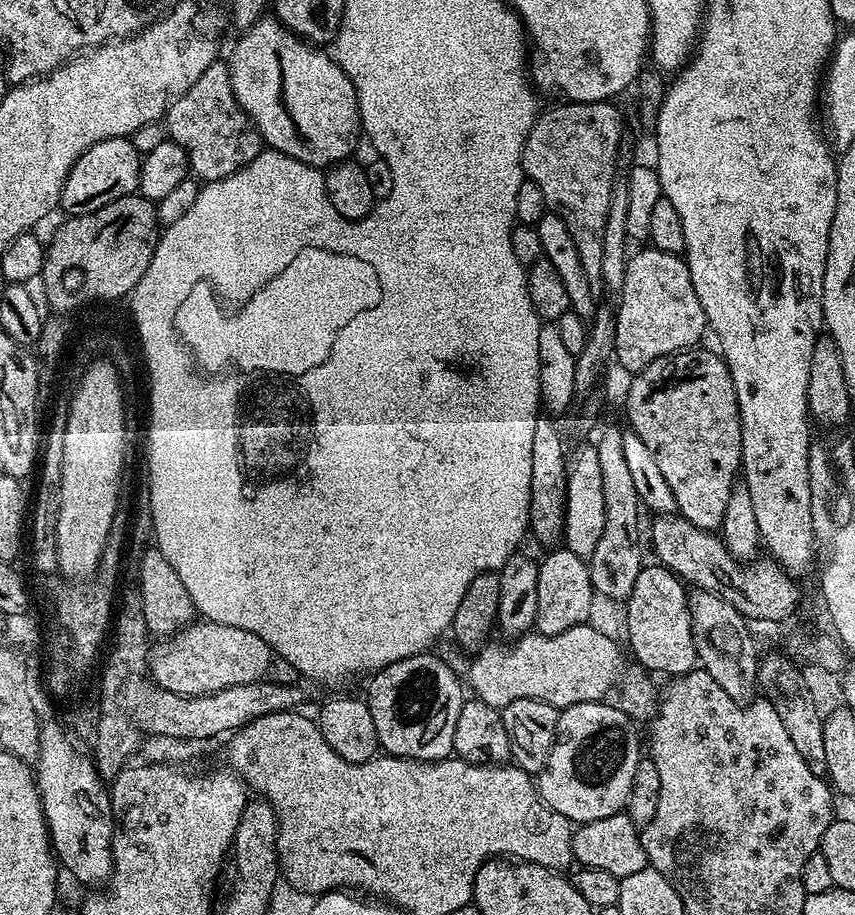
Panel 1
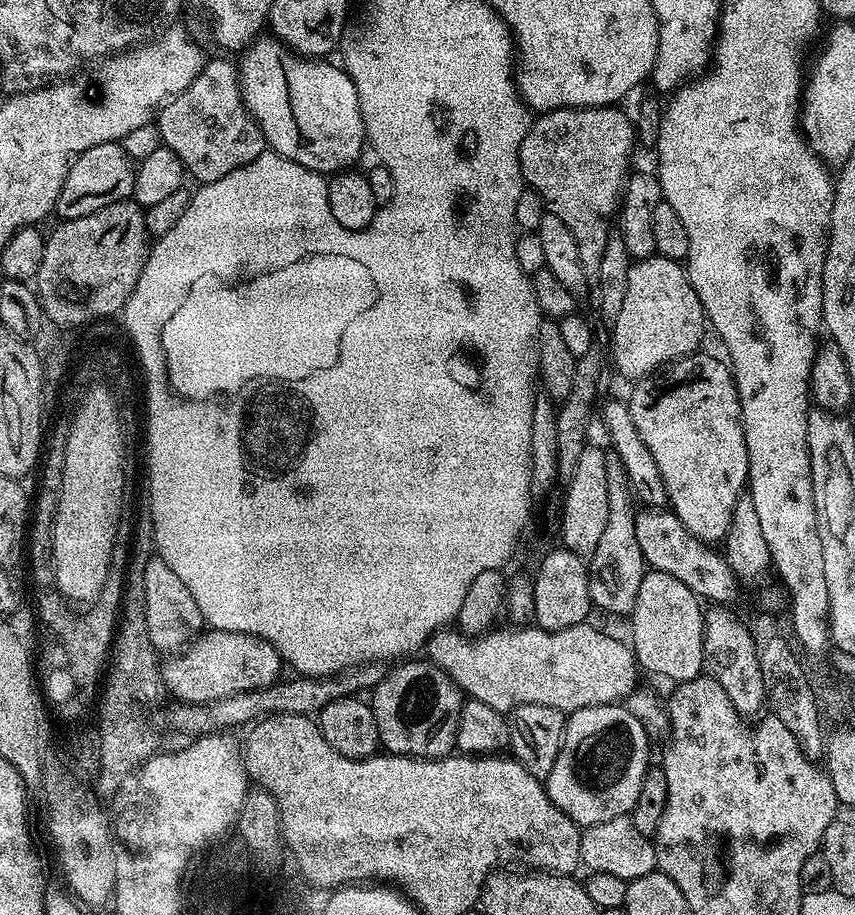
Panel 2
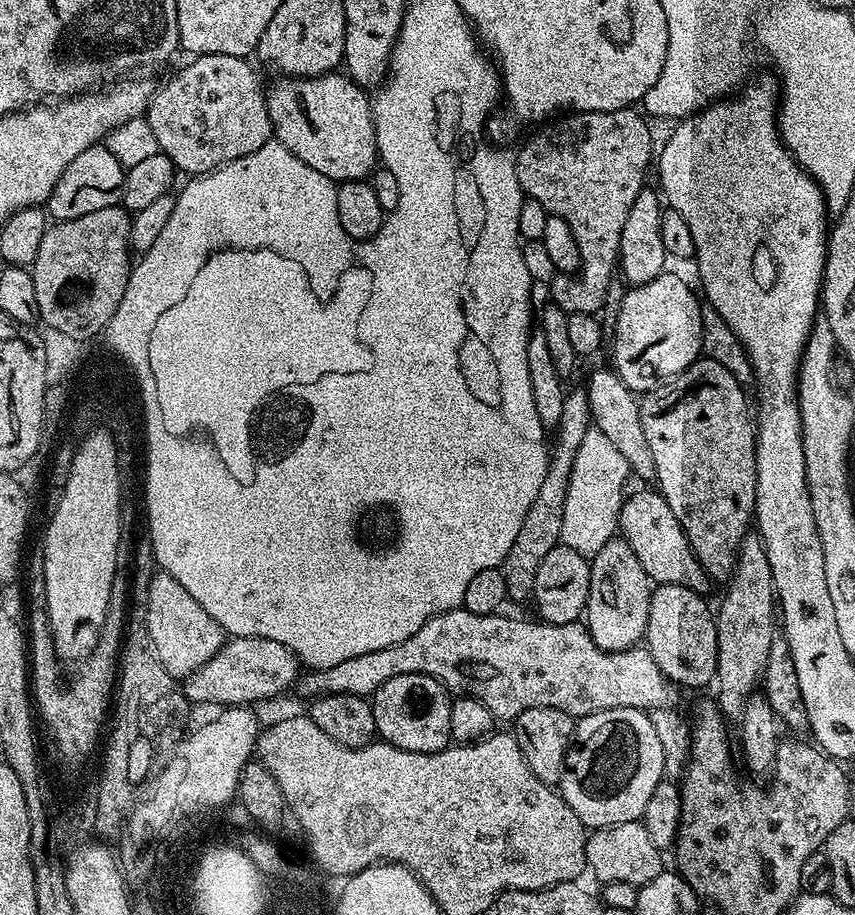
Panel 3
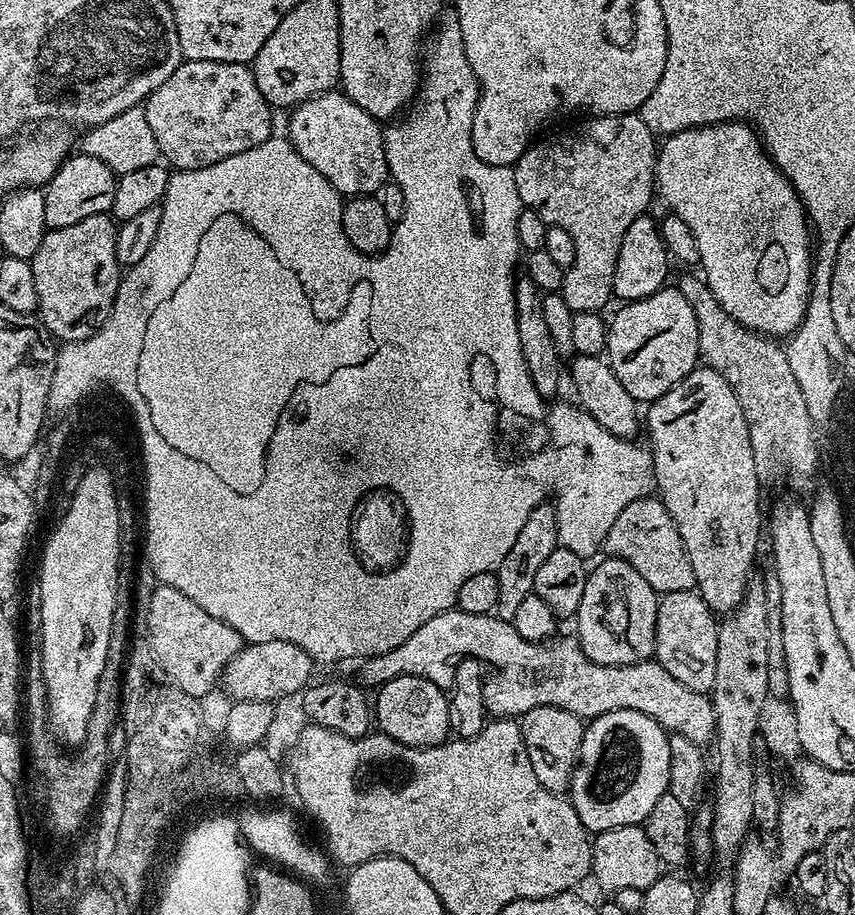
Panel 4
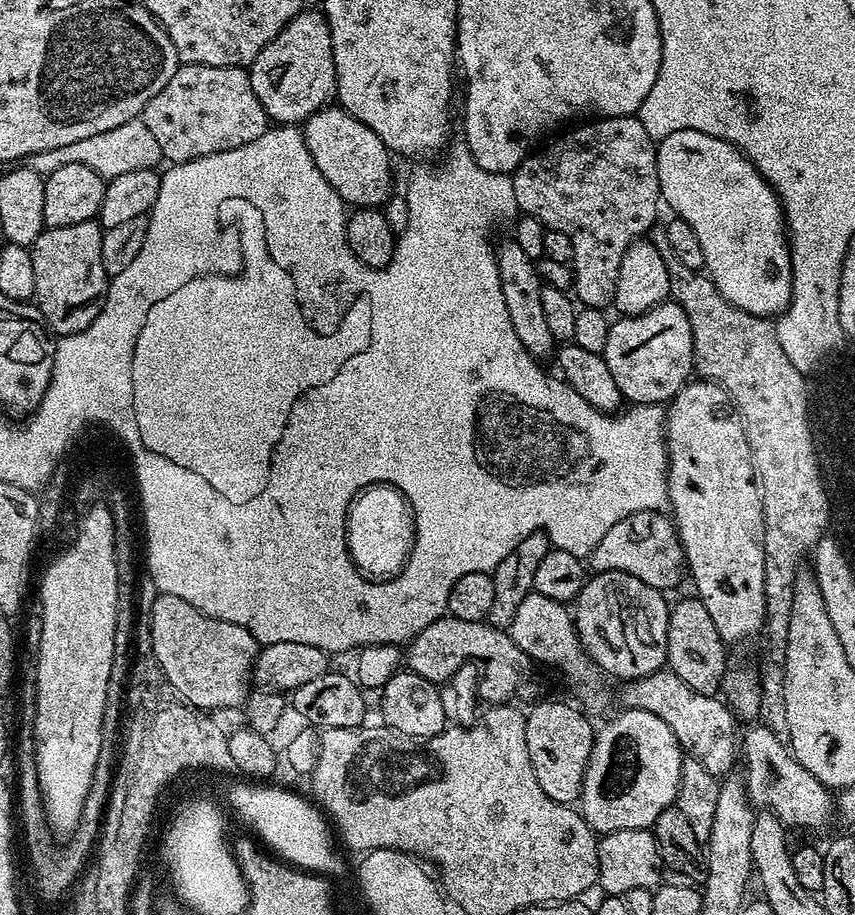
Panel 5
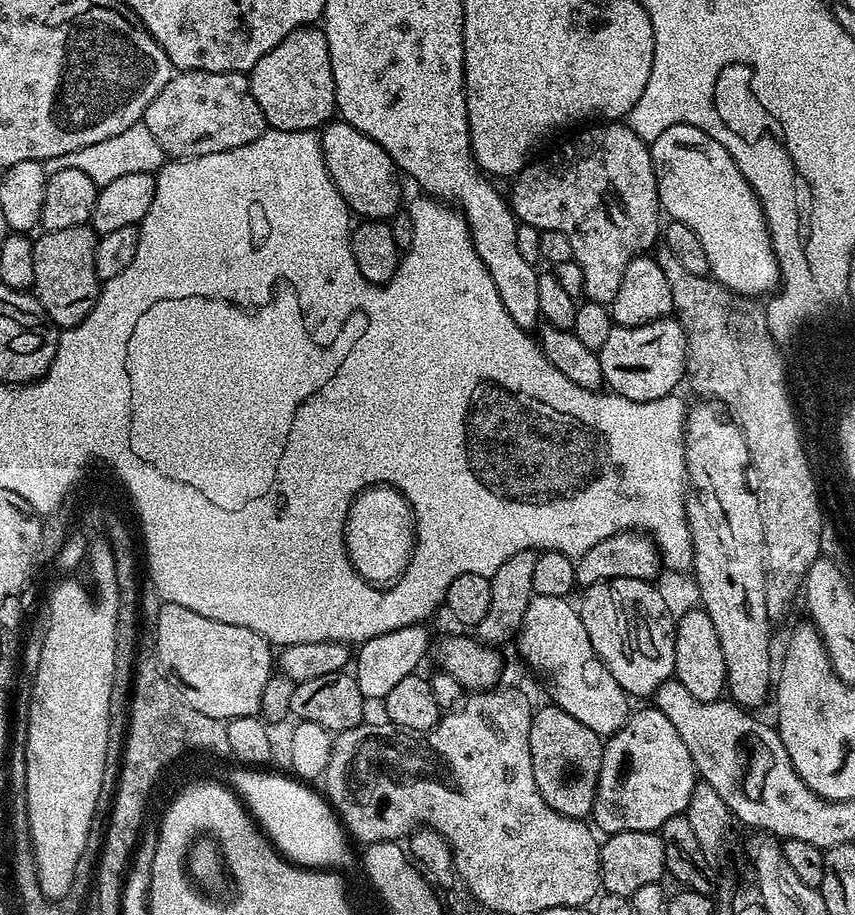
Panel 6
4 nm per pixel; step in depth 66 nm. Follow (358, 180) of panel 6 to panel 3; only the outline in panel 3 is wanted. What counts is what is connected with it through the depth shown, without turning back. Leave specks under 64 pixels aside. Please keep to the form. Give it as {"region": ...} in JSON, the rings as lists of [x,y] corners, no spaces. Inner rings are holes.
{"region":[[[344,74],[310,76],[301,80],[282,78],[278,82],[266,92],[275,139],[279,140],[282,146],[286,146],[286,150],[290,150],[290,154],[297,156],[303,164],[314,166],[318,174],[326,174],[326,178],[334,182],[368,180],[378,164],[369,93]]]}

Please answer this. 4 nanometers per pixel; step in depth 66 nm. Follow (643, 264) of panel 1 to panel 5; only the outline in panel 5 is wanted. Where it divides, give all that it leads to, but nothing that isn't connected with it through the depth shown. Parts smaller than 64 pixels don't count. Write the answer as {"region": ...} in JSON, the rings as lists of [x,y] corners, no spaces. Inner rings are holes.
{"region":[[[665,302],[637,316],[613,319],[610,338],[606,338],[602,355],[625,401],[663,405],[689,383],[694,372],[693,350],[690,318],[686,318],[686,310],[674,302]]]}

